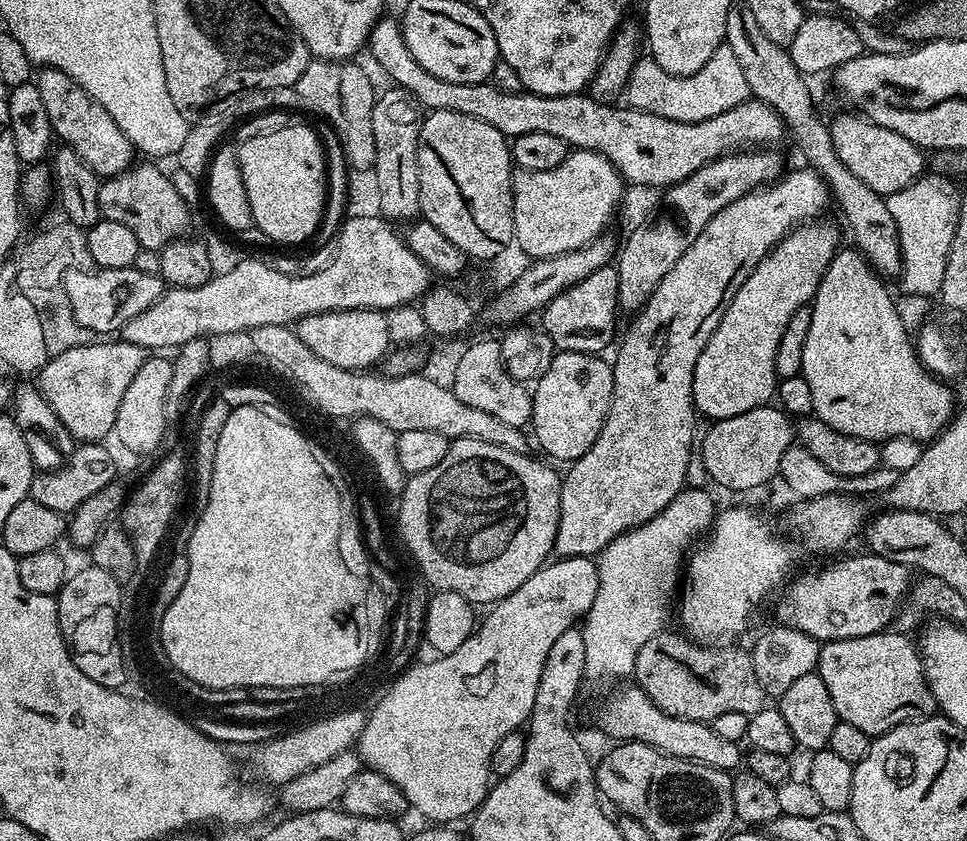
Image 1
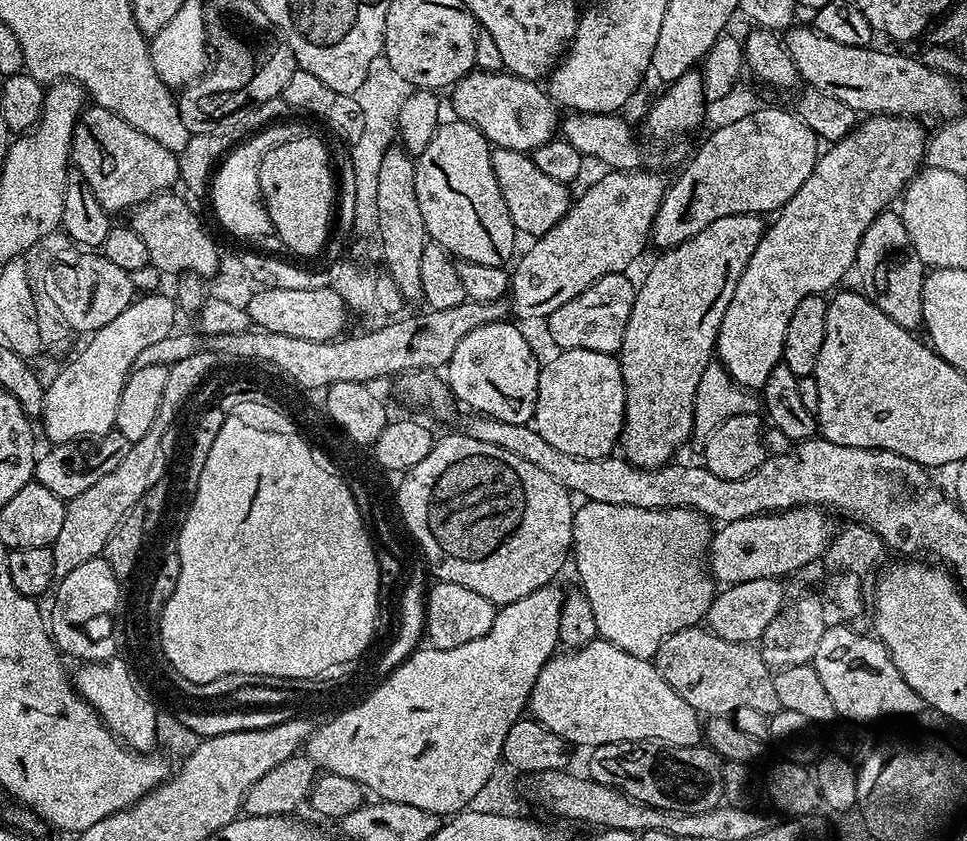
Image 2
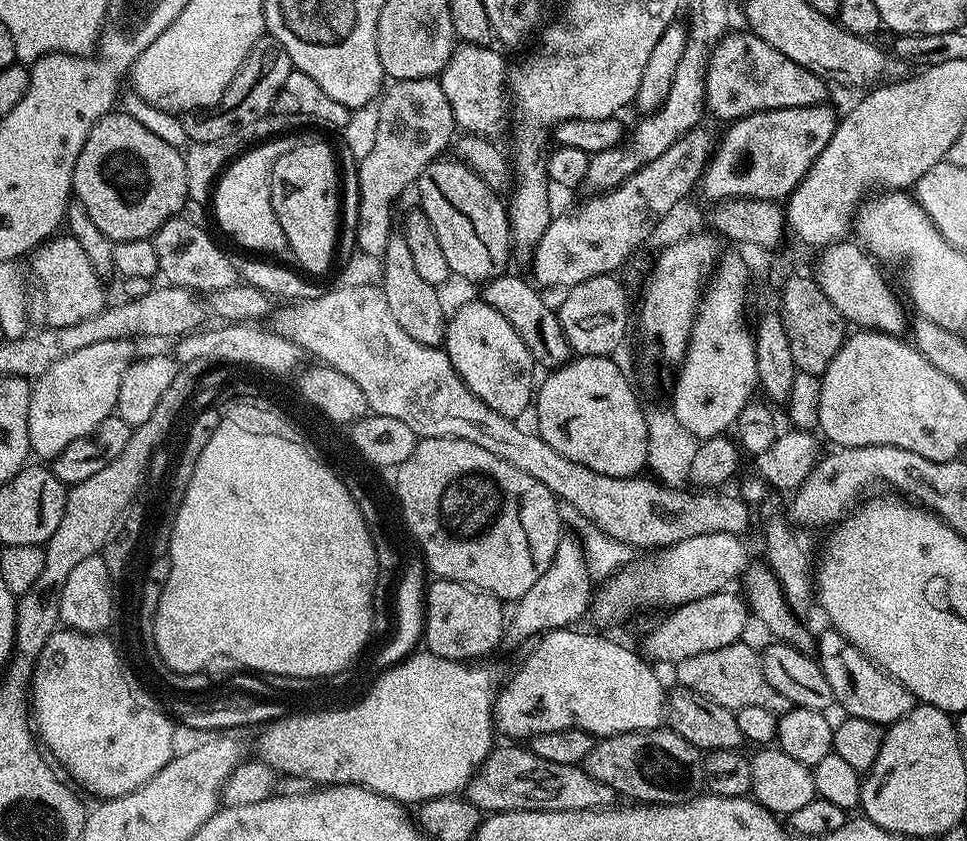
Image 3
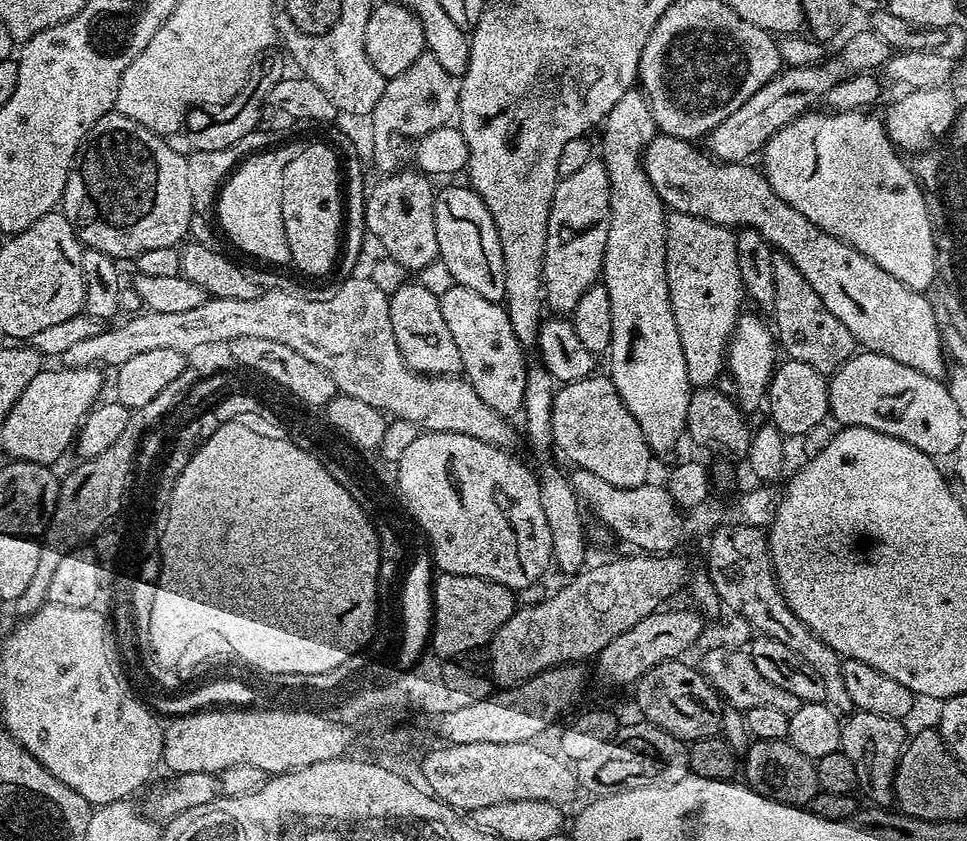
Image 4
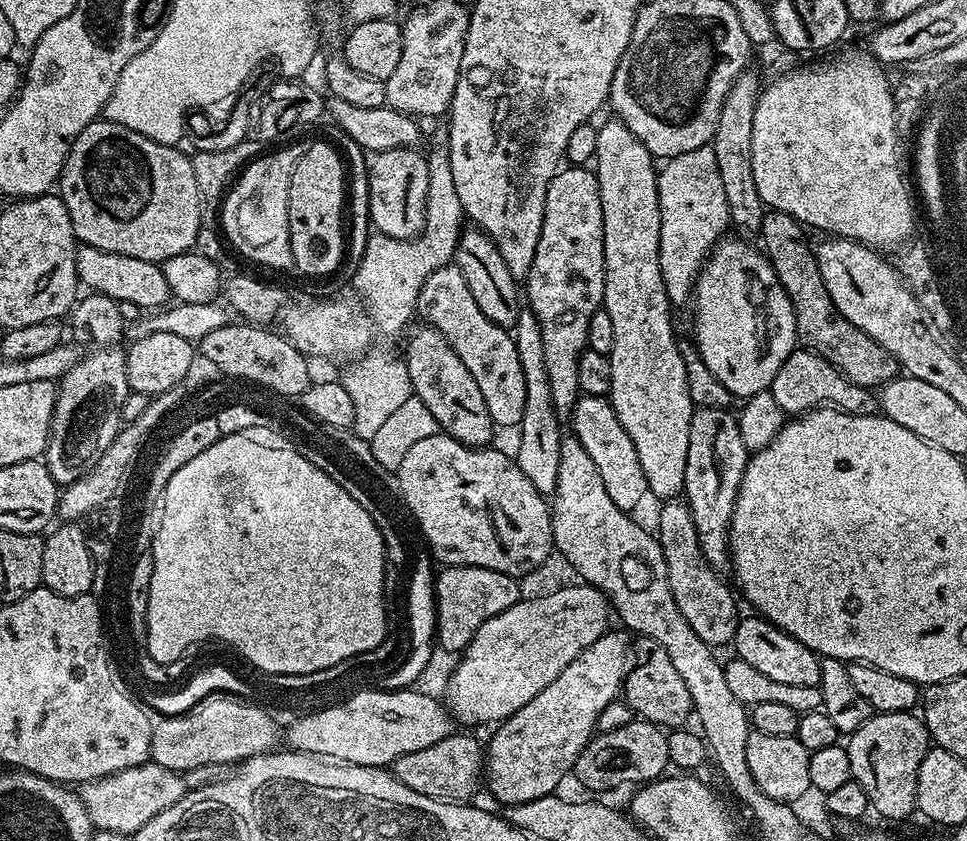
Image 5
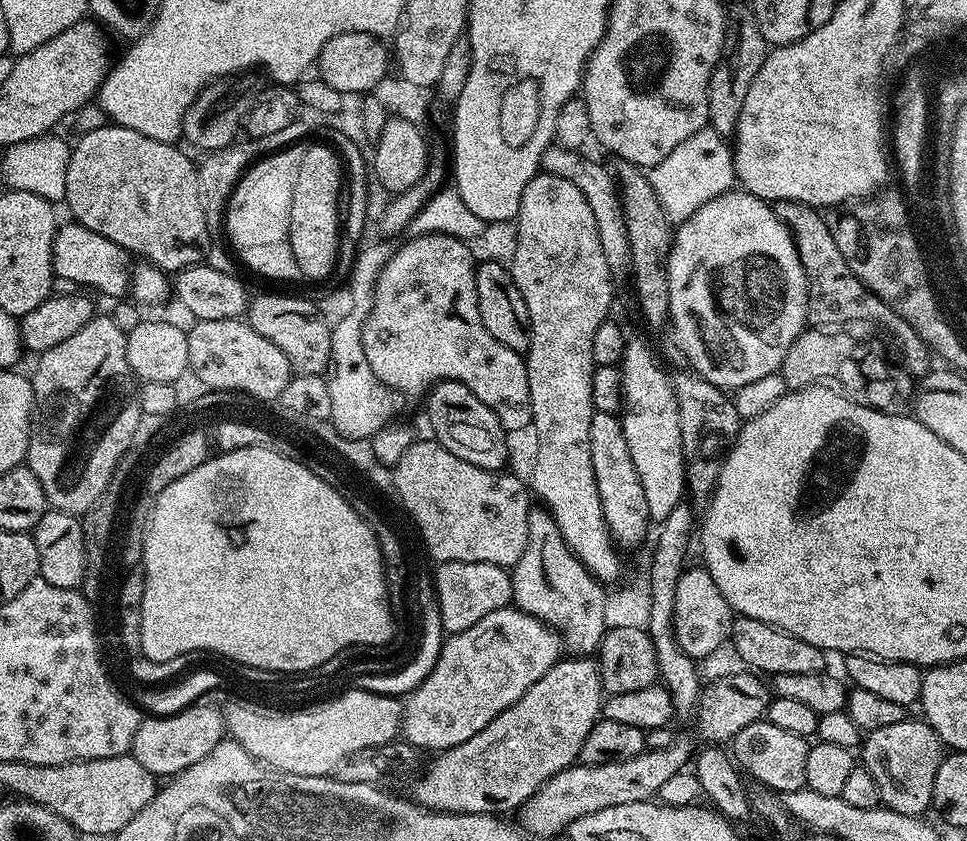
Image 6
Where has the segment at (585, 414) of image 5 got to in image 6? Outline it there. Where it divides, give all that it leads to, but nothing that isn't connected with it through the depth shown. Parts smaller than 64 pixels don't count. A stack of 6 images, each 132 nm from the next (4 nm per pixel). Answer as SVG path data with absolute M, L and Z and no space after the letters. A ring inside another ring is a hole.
M605 412L592 413L590 422L590 462L594 462L594 482L598 482L598 498L602 498L602 514L606 518L606 526L612 539L621 549L636 548L644 540L648 532L650 517L646 510L646 494L642 494L642 482L638 482L638 470L634 470L634 462L630 462L630 450L626 446L626 434L620 425L619 415L611 416Z

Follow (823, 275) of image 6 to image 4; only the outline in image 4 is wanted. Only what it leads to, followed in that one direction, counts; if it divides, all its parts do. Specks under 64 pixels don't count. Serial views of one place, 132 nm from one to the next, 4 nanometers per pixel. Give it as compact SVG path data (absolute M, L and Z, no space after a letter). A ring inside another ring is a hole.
M774 251L774 302L770 316L783 355L789 360L806 362L806 366L814 366L819 372L831 374L838 371L858 351L854 334L826 310L826 302L822 302L818 290L806 282L806 274L777 251Z

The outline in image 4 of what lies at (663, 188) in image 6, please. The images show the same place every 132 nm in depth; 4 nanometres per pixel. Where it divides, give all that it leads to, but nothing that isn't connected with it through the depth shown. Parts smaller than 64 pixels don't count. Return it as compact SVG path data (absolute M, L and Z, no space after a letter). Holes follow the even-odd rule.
M672 212L668 216L668 233L666 234L666 278L670 286L670 302L674 310L674 322L678 322L678 338L682 338L682 354L686 354L686 374L688 375L689 385L696 388L706 388L717 383L720 372L725 371L726 357L728 355L728 339L732 336L732 331L736 325L736 319L742 314L740 308L746 304L746 293L744 291L744 283L742 282L742 274L738 274L738 246L736 245L736 232L730 228L724 228L721 224L715 224L709 220L702 218L694 218L690 214L682 214L681 212Z

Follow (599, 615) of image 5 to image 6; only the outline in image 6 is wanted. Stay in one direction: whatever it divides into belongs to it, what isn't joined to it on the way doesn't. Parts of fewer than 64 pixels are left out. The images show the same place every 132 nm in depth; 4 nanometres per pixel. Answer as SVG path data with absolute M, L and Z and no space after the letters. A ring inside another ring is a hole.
M515 606L486 614L486 618L482 618L482 622L474 622L470 630L451 633L441 643L440 653L430 674L403 701L403 739L417 750L429 748L432 754L439 754L466 742L466 738L474 738L482 726L494 722L502 710L514 706L514 702L518 702L518 698L522 698L522 694L526 694L526 690L530 690L530 686L534 686L534 682L538 682L546 670L554 667L561 656L561 633L538 618L521 612Z

